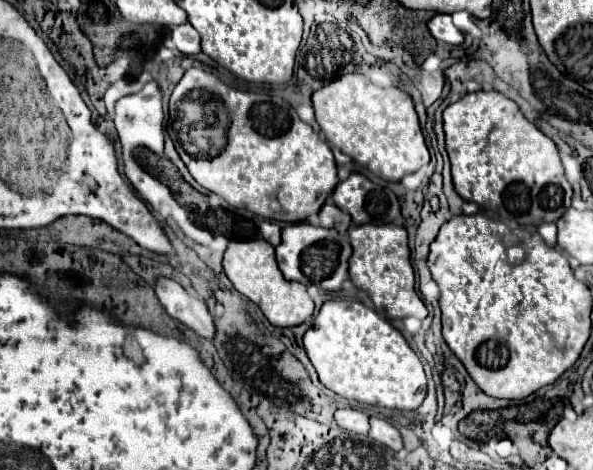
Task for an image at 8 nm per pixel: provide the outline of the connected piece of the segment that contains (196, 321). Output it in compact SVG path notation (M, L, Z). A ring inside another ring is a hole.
M164 277L158 279L154 289L156 289L156 295L158 295L162 307L166 309L166 313L172 319L176 319L182 325L186 325L188 329L192 329L198 337L214 341L216 327L214 327L212 315L208 313L206 303L200 297L186 291L176 281L164 279Z

